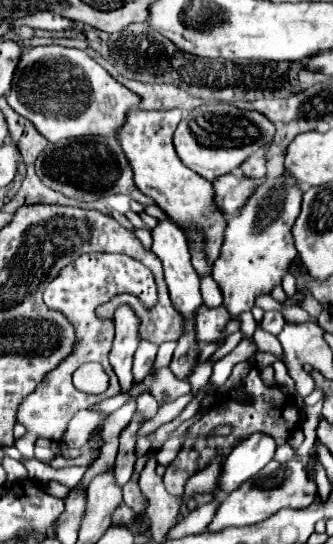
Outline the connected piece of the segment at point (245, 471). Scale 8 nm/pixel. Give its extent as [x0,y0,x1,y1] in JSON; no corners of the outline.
[194,433,276,505]

